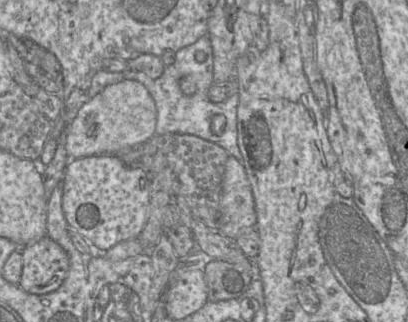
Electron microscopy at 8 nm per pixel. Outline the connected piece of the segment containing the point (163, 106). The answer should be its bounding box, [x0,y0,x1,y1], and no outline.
[88,35,242,161]

